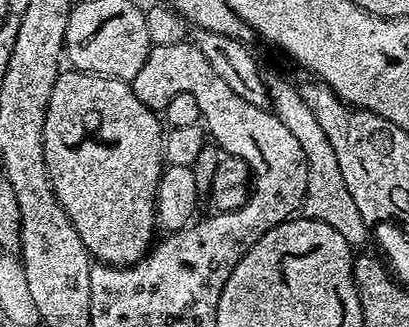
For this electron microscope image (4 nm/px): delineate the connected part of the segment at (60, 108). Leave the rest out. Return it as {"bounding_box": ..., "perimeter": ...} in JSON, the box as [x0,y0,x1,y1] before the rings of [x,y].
{"bounding_box":[44,70,166,266],"perimeter":[[[75,70],[61,71],[56,77],[44,123],[46,170],[62,210],[66,210],[93,261],[109,266],[131,266],[144,259],[153,247],[152,235],[158,232],[156,191],[166,167],[165,135],[161,117],[138,102],[138,94],[134,94],[129,81]]]}

